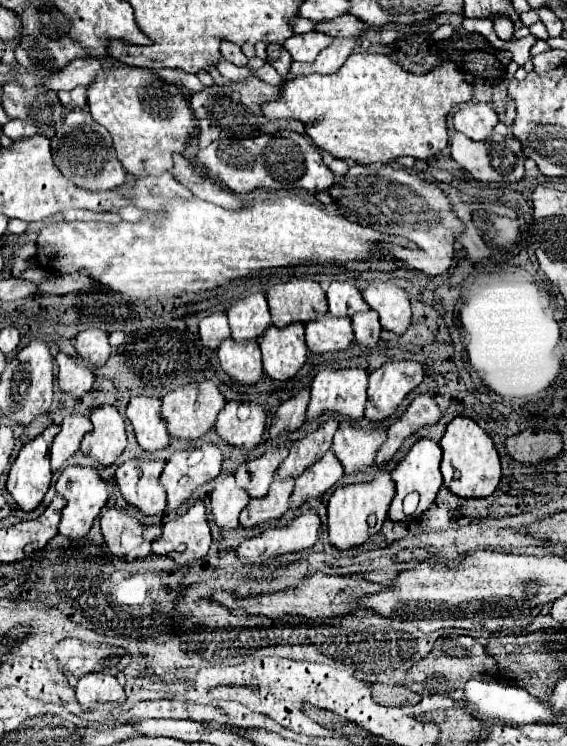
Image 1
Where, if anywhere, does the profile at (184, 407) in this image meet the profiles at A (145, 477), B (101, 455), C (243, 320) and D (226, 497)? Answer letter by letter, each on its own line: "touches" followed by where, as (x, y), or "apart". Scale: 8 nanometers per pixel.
A: apart
B: apart
C: apart
D: apart

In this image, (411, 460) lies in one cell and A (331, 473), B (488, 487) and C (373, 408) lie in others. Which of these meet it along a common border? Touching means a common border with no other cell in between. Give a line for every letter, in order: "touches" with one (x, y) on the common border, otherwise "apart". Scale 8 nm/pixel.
A: apart
B: touches (440, 462)
C: apart

